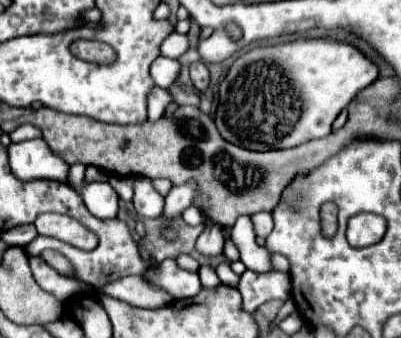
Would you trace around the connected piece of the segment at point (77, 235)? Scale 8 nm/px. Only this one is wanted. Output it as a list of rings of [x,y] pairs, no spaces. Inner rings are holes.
[[[41,214],[35,220],[35,228],[41,236],[59,238],[81,250],[93,250],[97,246],[95,234],[91,234],[87,228],[83,228],[77,220],[67,218],[63,214]]]

